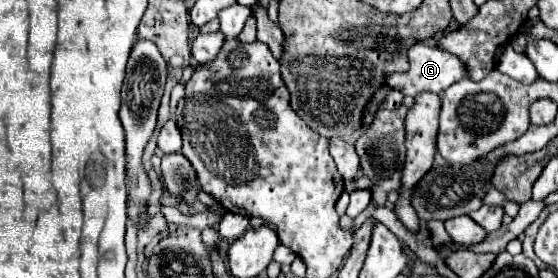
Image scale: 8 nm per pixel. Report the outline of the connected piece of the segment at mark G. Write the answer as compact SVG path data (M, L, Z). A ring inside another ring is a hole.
M416 43L416 45L412 45L412 49L408 53L408 59L410 59L410 69L406 73L392 73L392 77L388 77L388 85L390 85L390 89L398 89L398 91L402 91L404 95L410 95L410 97L416 97L424 91L440 95L452 83L470 77L468 67L456 55L452 55L448 51L442 51L440 47L428 47L424 43Z

